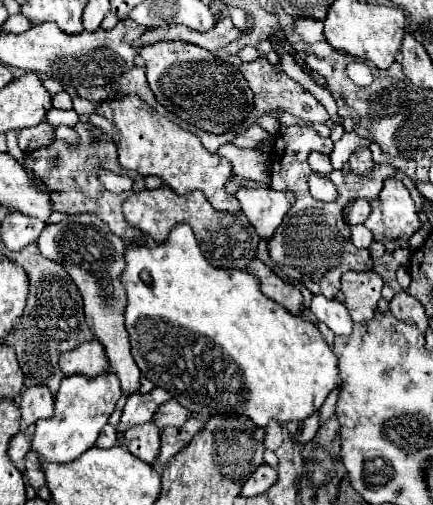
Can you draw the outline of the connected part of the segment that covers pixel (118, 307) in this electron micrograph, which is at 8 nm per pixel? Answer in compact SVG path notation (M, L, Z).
M77 214L77 216L69 216L67 220L59 224L47 224L37 244L39 244L41 254L57 264L63 264L63 268L71 274L73 282L77 284L85 302L87 326L93 332L93 336L103 344L109 366L121 382L121 392L125 396L139 392L141 370L131 356L129 338L125 330L127 294L121 284L121 274L125 270L125 258L123 258L125 250L147 244L147 238L141 236L137 240L123 240L115 236L97 216Z

